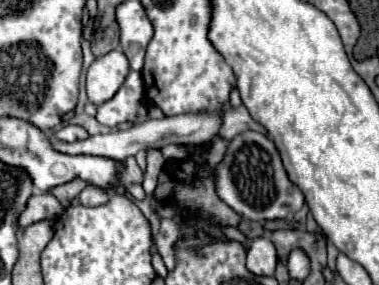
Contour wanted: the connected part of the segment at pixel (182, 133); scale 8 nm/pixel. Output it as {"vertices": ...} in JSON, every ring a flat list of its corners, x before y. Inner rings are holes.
{"vertices":[[187,113,187,115,175,115,175,117,163,117,163,119,149,119,145,123,135,123,127,131,111,131,105,135,91,135,85,141,75,141,75,143,65,143,65,141,51,141,53,149,59,153,67,155,101,155,101,157,111,157,117,161,123,161,137,151,143,149,163,149,165,145,177,143,177,145,205,145,209,143,215,133,221,127,221,117,219,113]]}

